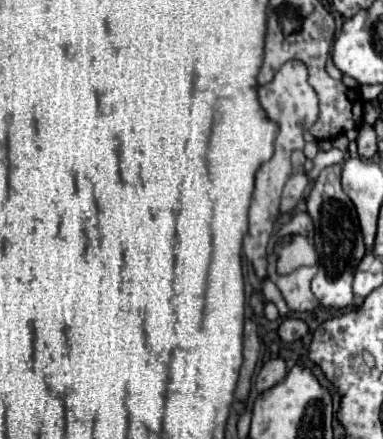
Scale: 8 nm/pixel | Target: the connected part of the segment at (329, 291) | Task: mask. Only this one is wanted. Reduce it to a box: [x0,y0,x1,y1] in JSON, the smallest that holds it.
[306,167,366,309]

